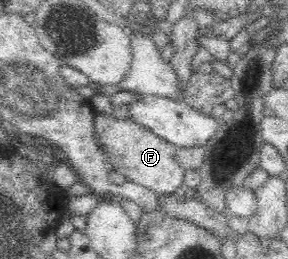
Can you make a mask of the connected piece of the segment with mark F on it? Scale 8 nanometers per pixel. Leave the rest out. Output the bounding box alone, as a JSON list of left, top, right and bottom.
[93,112,186,197]

